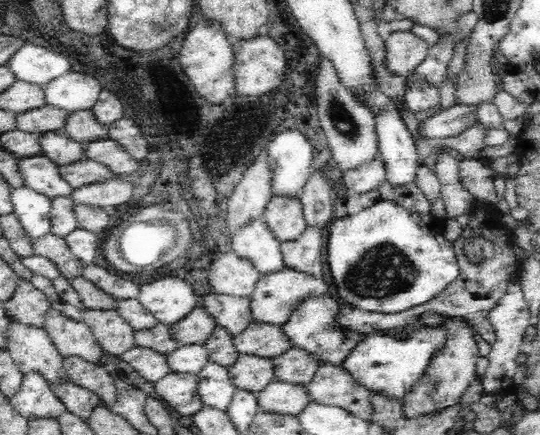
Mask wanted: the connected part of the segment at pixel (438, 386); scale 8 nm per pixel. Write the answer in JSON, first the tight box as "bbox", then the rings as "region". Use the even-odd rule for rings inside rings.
{"bbox":[403,318,480,419],"region":[[[448,318],[439,328],[445,332],[446,342],[433,352],[424,375],[412,386],[408,394],[404,395],[403,413],[407,419],[438,414],[445,407],[458,404],[464,390],[475,380],[476,360],[480,358],[480,354],[474,339],[475,330],[470,321],[464,318]]]}

